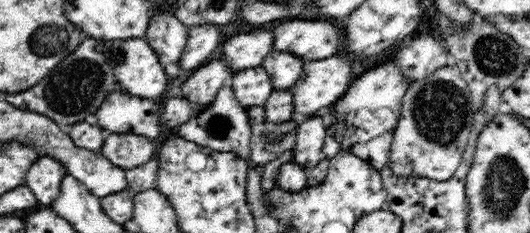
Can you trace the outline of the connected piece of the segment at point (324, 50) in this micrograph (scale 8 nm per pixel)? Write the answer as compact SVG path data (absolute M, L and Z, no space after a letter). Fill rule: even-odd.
M293 18L273 28L273 48L295 55L304 62L337 55L341 48L342 29L326 20Z

